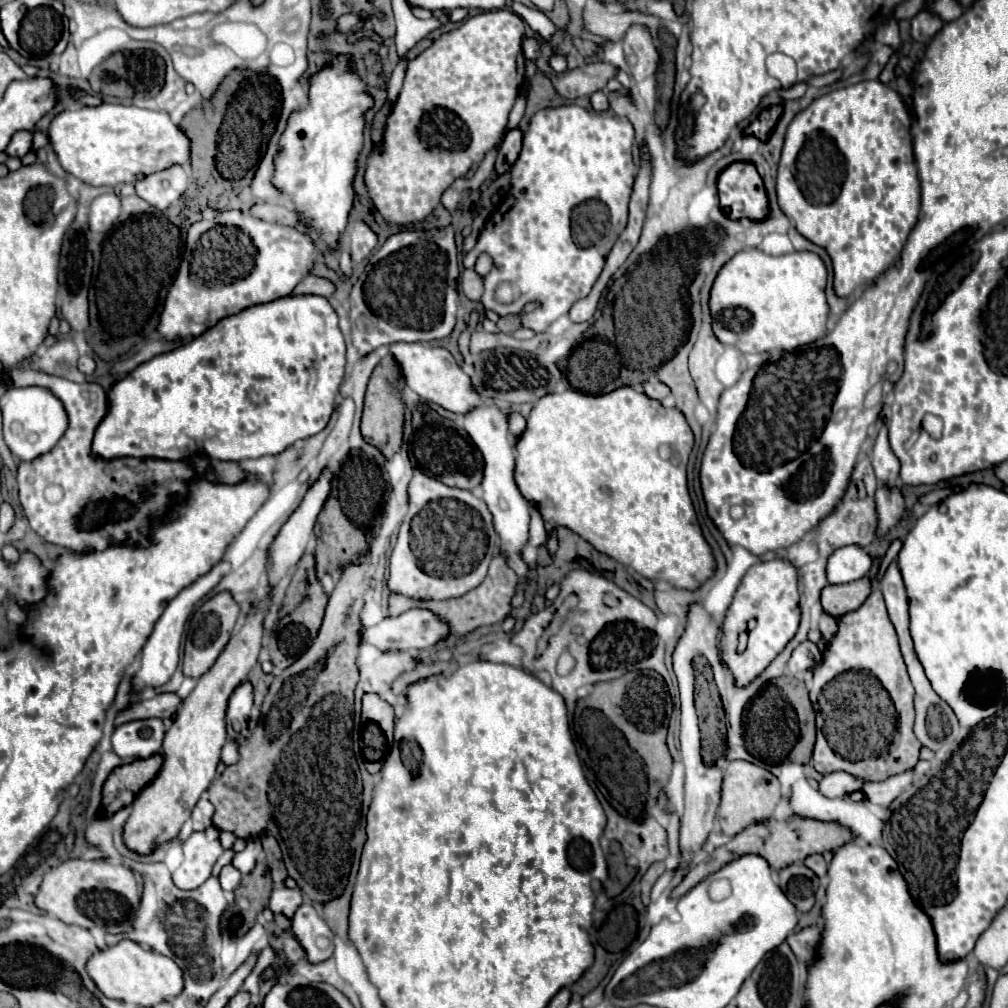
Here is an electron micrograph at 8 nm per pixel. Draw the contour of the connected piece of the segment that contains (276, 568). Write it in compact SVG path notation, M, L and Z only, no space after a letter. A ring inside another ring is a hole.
M324 468L322 474L318 476L318 480L314 480L314 482L310 484L310 488L308 488L304 500L300 502L300 506L290 514L288 522L280 528L278 536L274 538L274 542L272 542L272 546L270 546L270 554L268 554L268 558L270 558L270 568L268 568L268 586L270 586L270 590L278 586L278 582L286 576L288 568L294 566L294 564L300 560L300 556L304 554L304 548L308 546L310 536L312 536L312 528L314 528L316 516L318 516L318 512L322 510L322 504L326 502L326 498L328 498L328 494L330 494L330 482L332 482L332 478L334 478L332 470L330 470L330 468Z

